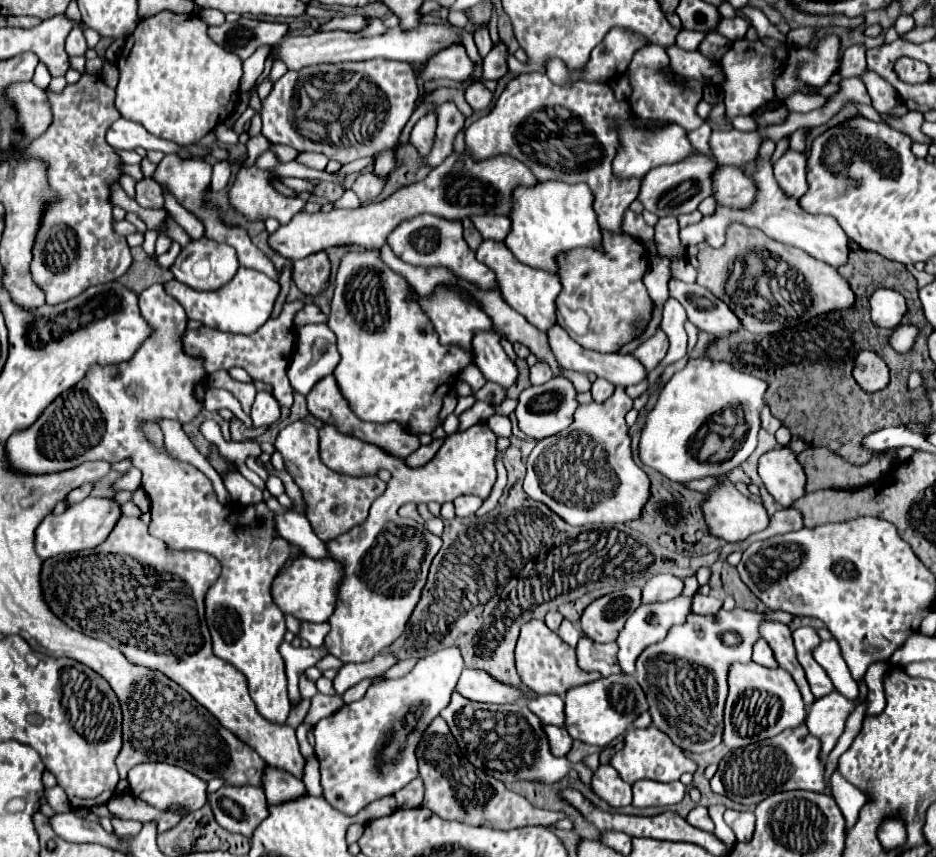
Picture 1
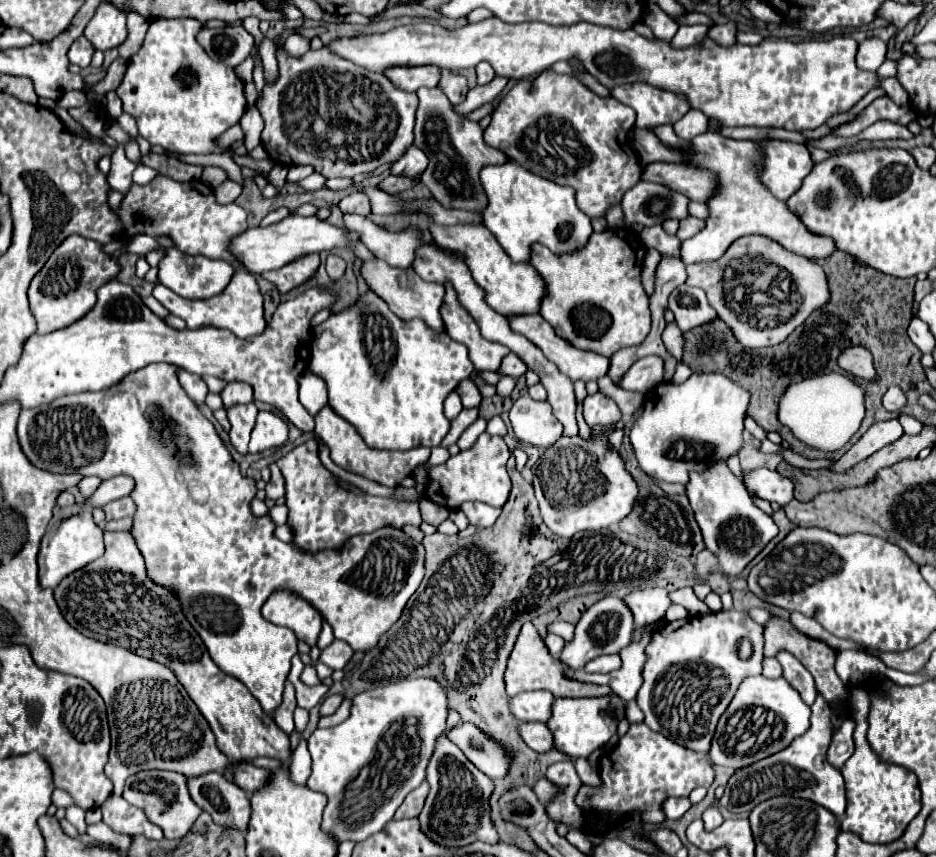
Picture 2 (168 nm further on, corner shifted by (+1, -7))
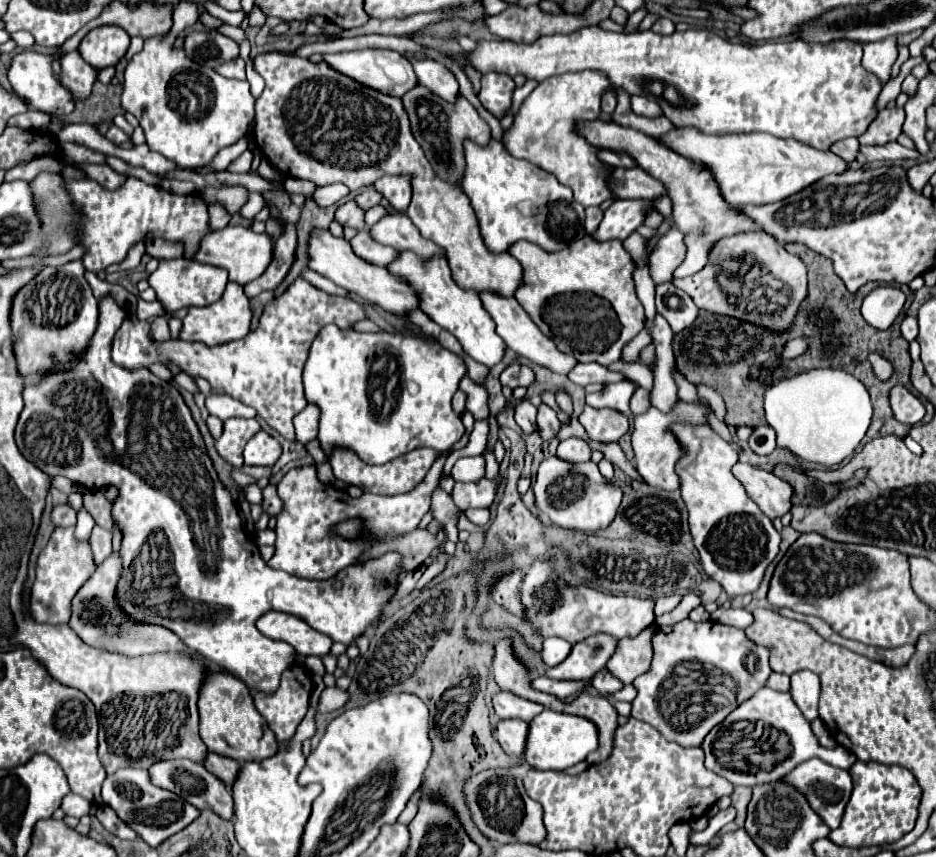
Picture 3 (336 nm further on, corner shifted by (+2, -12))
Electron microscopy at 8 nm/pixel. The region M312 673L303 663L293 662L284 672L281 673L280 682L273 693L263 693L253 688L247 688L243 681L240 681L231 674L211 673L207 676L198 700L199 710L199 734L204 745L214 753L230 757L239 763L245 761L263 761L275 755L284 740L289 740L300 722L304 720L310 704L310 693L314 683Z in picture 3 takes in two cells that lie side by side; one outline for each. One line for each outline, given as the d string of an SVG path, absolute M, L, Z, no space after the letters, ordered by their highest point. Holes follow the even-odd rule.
M293 662L288 669L281 673L279 685L273 693L263 693L249 688L256 710L266 719L269 730L274 732L276 740L280 744L284 740L289 740L300 722L304 720L310 704L310 693L314 687L312 681L310 669L304 663Z
M217 672L209 674L200 690L198 710L200 738L210 751L235 759L241 764L245 761L263 761L278 752L281 744L277 742L274 732L269 730L266 719L256 710L249 688L235 676Z

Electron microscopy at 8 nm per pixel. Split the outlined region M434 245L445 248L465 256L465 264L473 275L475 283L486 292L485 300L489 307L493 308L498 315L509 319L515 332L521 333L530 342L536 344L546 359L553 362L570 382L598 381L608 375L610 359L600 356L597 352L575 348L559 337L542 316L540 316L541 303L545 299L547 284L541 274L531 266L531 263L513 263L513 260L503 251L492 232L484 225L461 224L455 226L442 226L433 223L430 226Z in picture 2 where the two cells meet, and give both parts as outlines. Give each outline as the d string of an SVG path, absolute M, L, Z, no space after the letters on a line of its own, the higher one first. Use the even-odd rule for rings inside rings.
M433 223L430 231L435 246L465 256L465 264L471 271L473 280L486 292L485 300L494 312L505 316L505 319L540 314L547 288L545 280L531 263L513 263L487 227L461 223L455 226L442 226Z
M540 314L509 319L509 322L515 332L521 333L530 342L536 344L545 353L546 359L553 362L557 366L557 369L569 378L570 382L577 383L578 381L583 381L583 383L587 383L592 380L598 381L599 378L608 375L610 367L609 358L600 356L597 352L581 350L580 348L571 346L571 344L565 341L564 337L561 338L555 333L554 328L546 323L546 320Z

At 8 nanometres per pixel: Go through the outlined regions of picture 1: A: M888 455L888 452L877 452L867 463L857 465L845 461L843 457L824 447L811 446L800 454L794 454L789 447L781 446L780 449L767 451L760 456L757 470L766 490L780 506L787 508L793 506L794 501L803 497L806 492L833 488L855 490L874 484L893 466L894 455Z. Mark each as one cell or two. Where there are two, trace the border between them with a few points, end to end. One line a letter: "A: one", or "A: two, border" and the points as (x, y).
A: two, border (797, 454), (796, 460), (801, 465), (806, 479), (804, 486), (806, 491)

